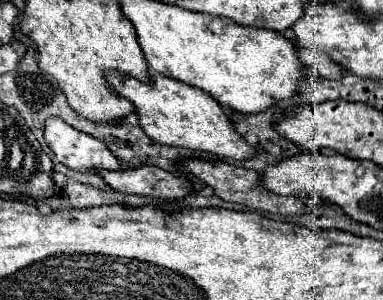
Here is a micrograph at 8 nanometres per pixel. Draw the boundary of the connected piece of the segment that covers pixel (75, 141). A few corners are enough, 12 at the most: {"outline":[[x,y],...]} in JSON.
{"outline":[[63,119],[45,123],[45,141],[73,171],[121,169],[105,143]]}

